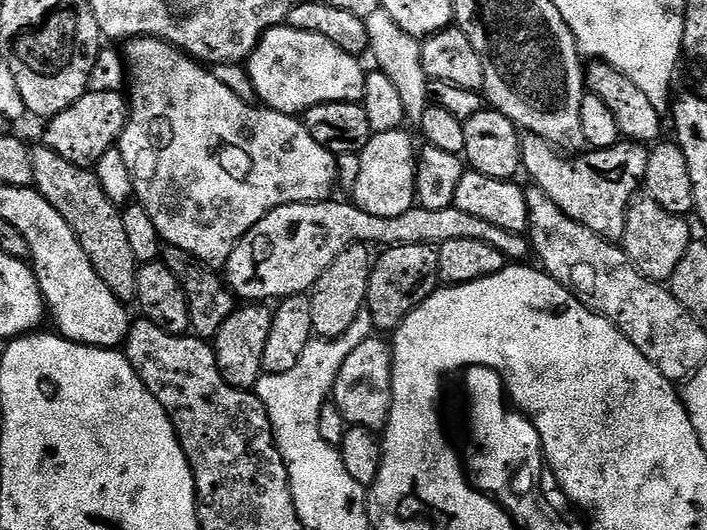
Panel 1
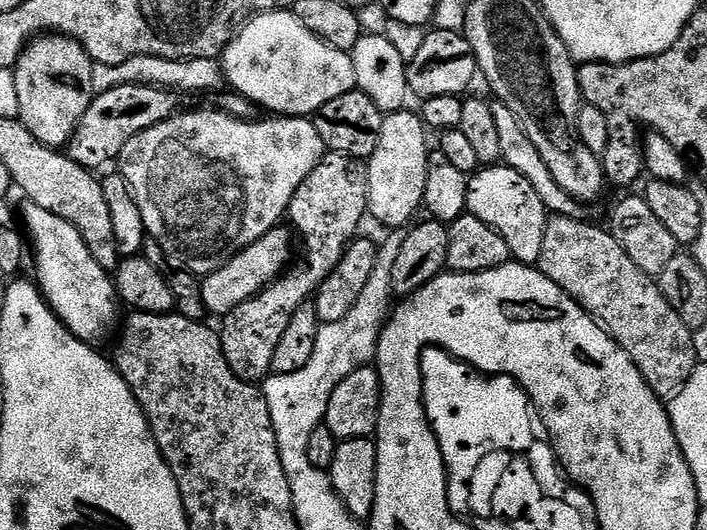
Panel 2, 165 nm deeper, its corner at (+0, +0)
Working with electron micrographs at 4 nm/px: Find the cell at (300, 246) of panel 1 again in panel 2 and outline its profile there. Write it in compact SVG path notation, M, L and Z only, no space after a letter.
M284 226L271 228L265 236L258 238L258 242L246 246L238 255L231 256L218 271L203 277L200 280L200 293L205 313L212 315L213 312L217 318L229 316L242 302L257 296L269 284L279 280L293 259L293 237L290 232L288 237L287 231L289 232L289 229Z

